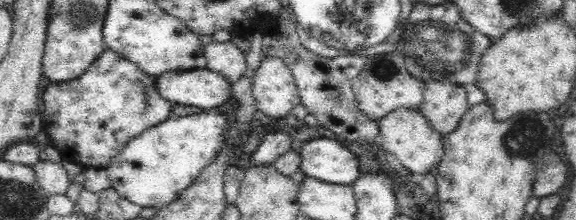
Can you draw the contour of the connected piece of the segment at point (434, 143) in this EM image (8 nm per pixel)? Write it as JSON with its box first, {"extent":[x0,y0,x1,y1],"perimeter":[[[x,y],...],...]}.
{"extent":[378,109,444,181],"perimeter":[[[396,109],[378,124],[379,142],[387,156],[394,156],[412,179],[421,181],[444,158],[442,135],[434,131],[427,118],[418,110]]]}

